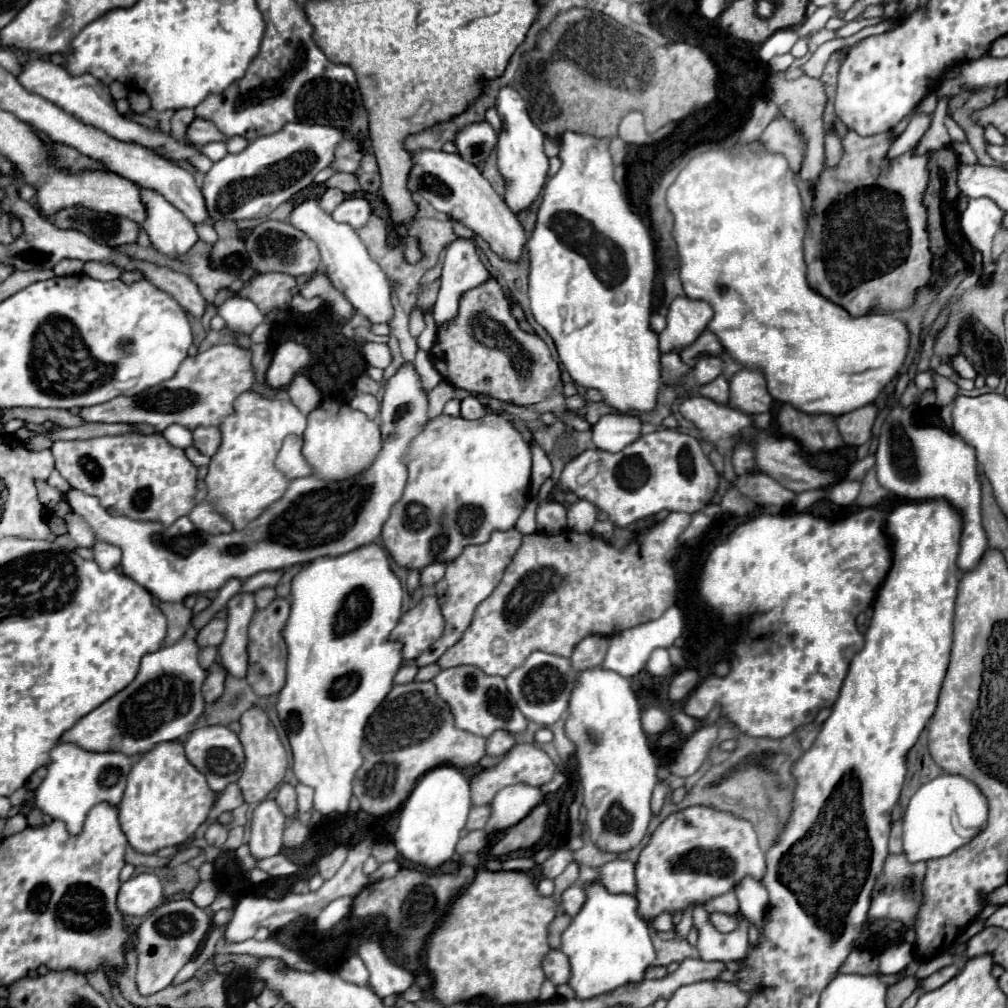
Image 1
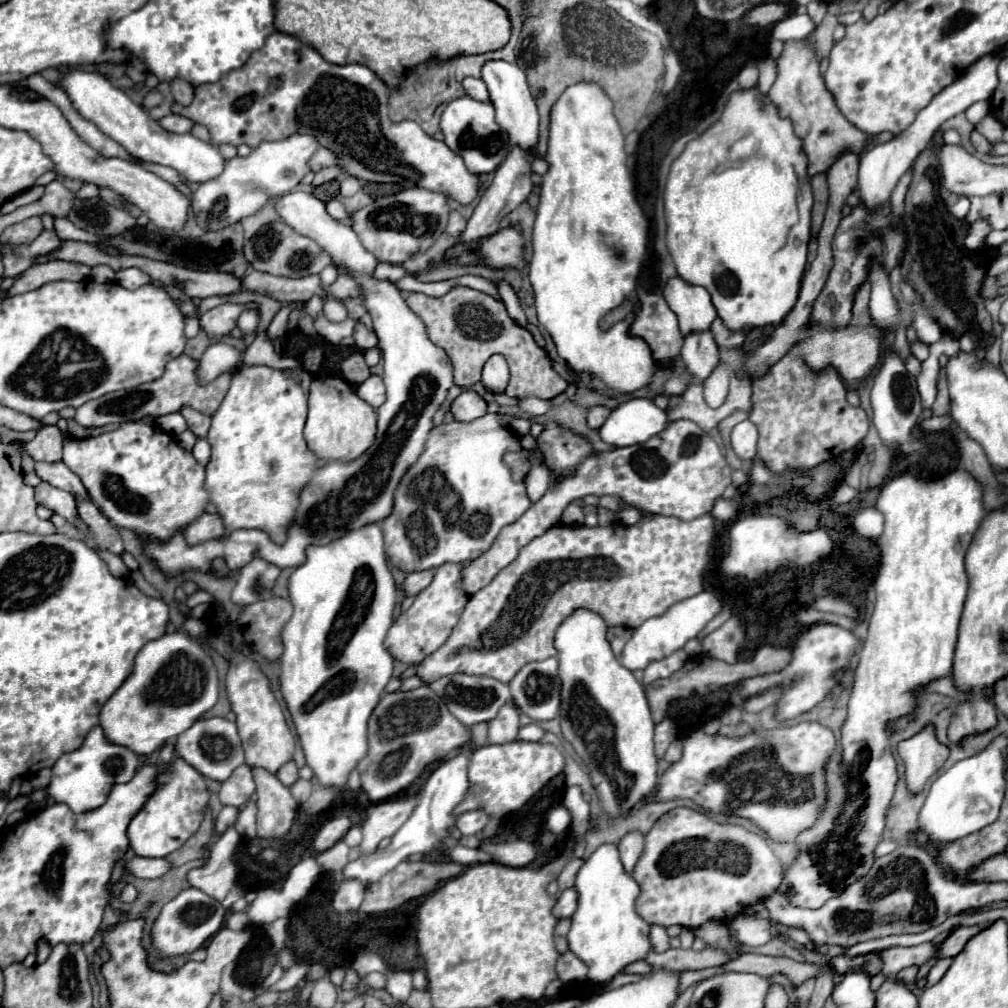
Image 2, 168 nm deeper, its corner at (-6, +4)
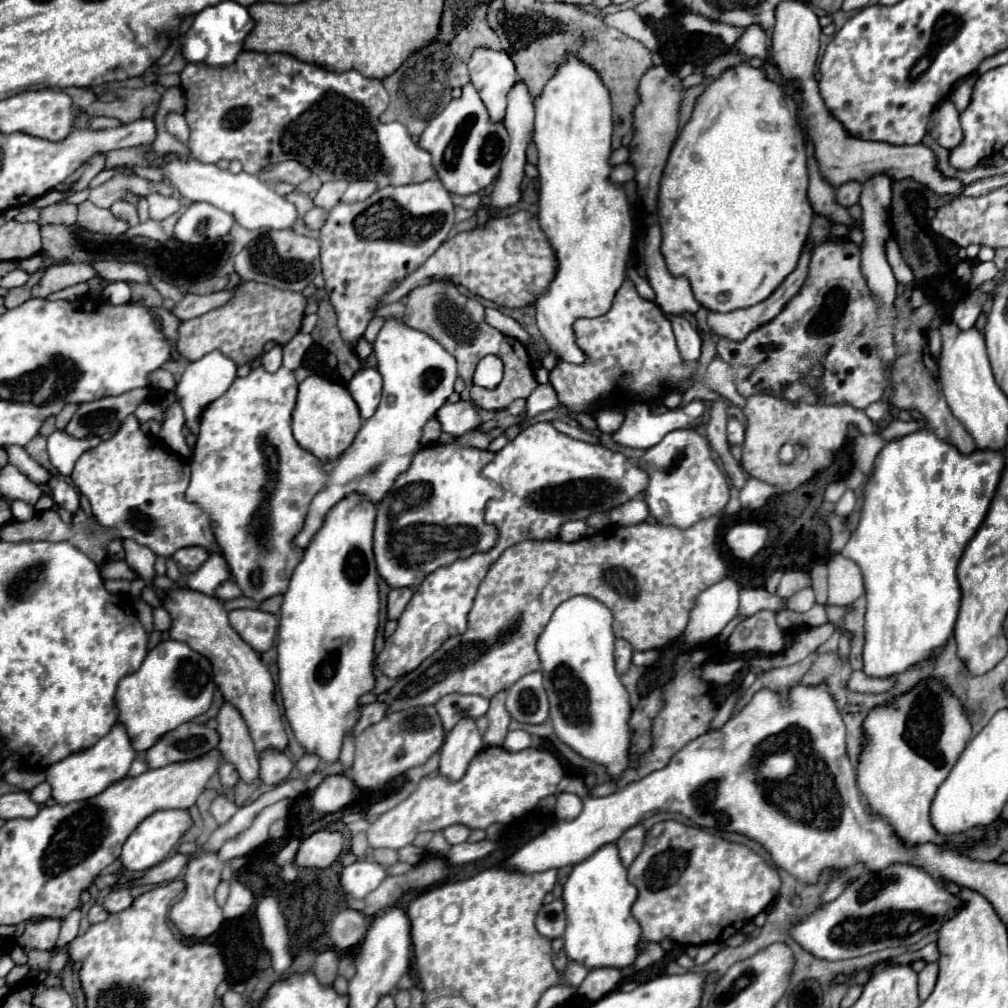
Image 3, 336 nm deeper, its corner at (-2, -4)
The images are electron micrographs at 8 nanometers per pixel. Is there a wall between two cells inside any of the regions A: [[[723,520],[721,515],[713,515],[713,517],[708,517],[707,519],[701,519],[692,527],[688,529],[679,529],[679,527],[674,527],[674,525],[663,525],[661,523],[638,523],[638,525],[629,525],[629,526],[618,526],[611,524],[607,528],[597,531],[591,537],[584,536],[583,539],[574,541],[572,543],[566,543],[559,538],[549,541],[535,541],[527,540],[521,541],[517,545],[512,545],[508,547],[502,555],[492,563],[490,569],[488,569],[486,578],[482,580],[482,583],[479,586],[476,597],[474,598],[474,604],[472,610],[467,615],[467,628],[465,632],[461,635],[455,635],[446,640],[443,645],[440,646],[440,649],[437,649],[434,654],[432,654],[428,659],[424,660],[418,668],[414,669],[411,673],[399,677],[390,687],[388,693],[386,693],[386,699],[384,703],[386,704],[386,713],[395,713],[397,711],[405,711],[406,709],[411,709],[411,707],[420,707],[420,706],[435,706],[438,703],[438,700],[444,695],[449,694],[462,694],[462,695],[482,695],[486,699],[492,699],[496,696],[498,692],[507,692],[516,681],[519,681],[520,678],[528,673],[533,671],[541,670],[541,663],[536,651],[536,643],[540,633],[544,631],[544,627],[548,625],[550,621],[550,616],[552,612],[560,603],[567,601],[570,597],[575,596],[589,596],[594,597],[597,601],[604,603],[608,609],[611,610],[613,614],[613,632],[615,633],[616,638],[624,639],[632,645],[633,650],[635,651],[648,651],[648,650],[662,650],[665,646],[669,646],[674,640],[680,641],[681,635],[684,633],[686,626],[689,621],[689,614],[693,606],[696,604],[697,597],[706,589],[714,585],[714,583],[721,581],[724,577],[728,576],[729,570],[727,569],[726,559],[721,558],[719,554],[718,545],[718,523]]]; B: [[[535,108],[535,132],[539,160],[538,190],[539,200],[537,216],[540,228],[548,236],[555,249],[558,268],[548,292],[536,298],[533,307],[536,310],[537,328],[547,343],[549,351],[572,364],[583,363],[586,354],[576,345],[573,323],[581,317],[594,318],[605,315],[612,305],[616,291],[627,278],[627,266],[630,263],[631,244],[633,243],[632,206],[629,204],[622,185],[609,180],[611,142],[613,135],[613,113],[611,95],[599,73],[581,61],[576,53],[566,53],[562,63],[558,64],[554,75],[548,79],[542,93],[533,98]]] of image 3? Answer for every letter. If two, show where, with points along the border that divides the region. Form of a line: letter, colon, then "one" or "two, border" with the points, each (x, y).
A: one
B: one

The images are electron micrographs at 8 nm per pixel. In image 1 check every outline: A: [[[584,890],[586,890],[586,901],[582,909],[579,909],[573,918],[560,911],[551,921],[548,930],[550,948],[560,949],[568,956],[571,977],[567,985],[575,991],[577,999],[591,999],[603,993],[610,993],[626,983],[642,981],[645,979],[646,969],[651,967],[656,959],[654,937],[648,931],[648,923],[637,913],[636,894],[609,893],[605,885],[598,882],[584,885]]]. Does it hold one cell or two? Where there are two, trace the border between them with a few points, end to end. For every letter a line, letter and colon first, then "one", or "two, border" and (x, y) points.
A: two, border (571, 918), (569, 925), (560, 936), (559, 948)

